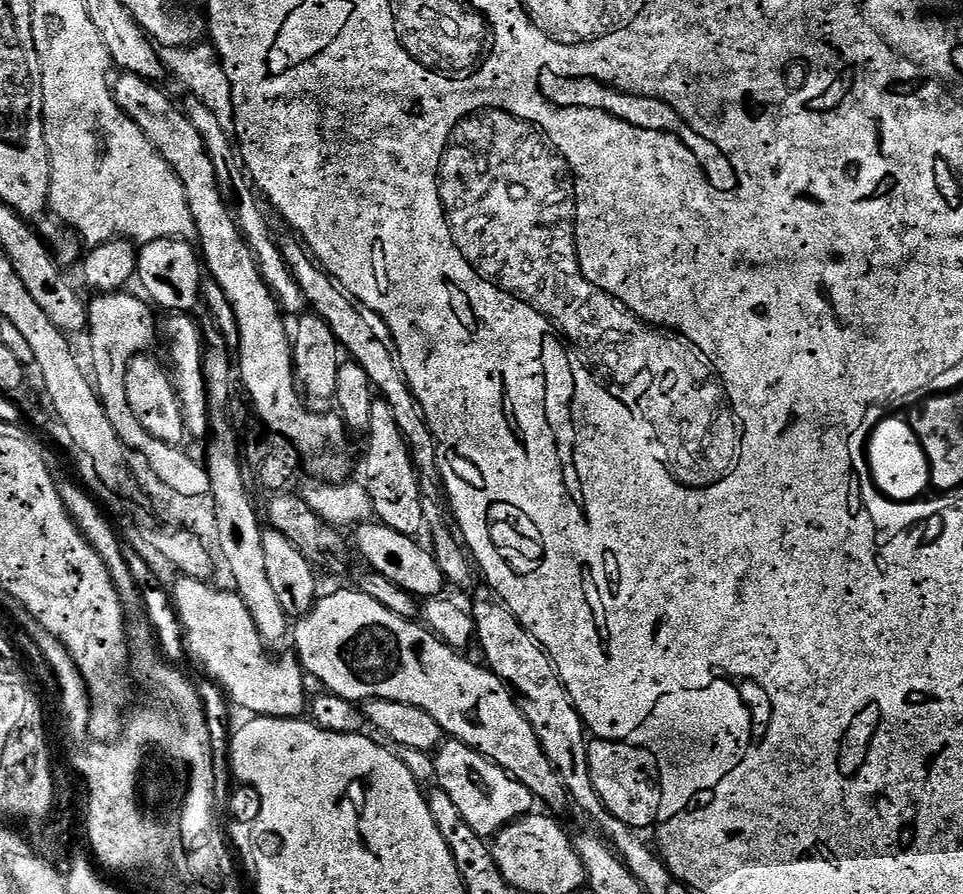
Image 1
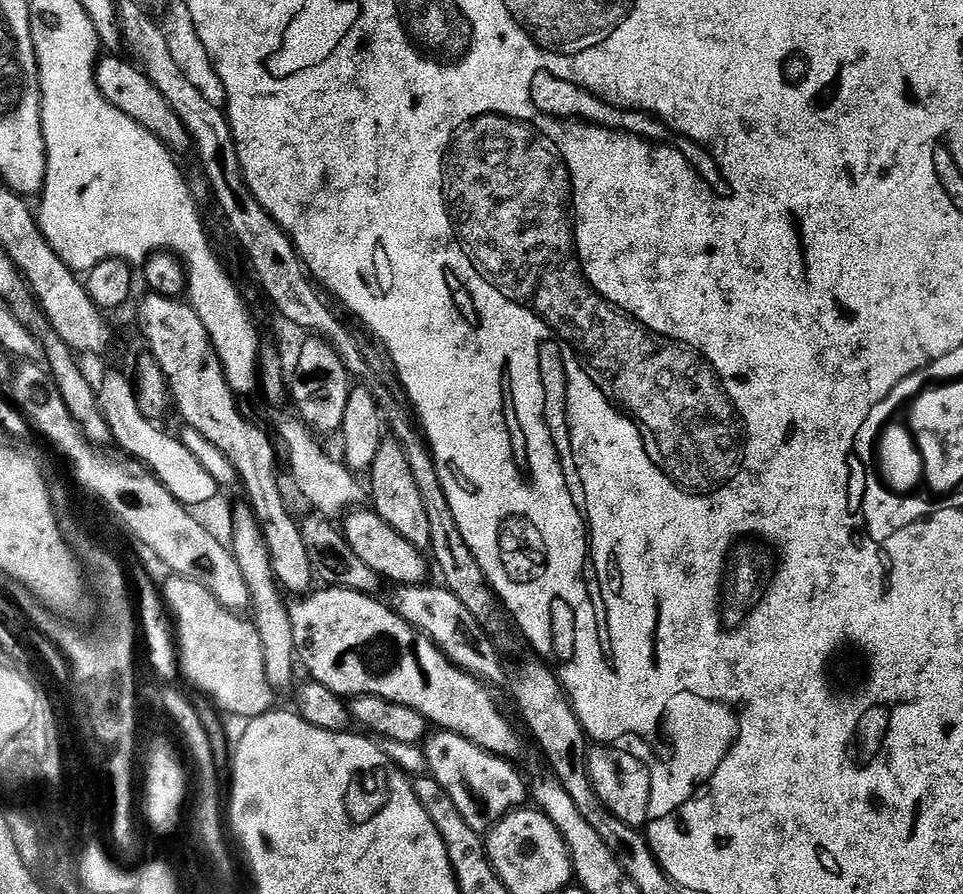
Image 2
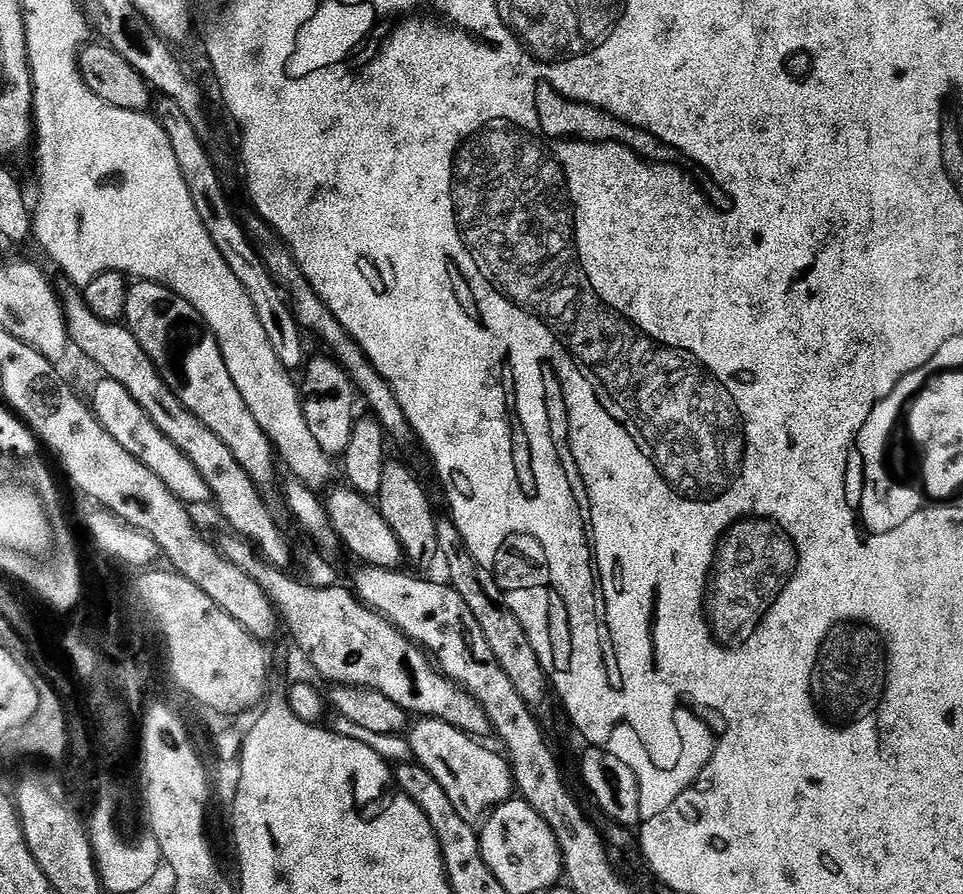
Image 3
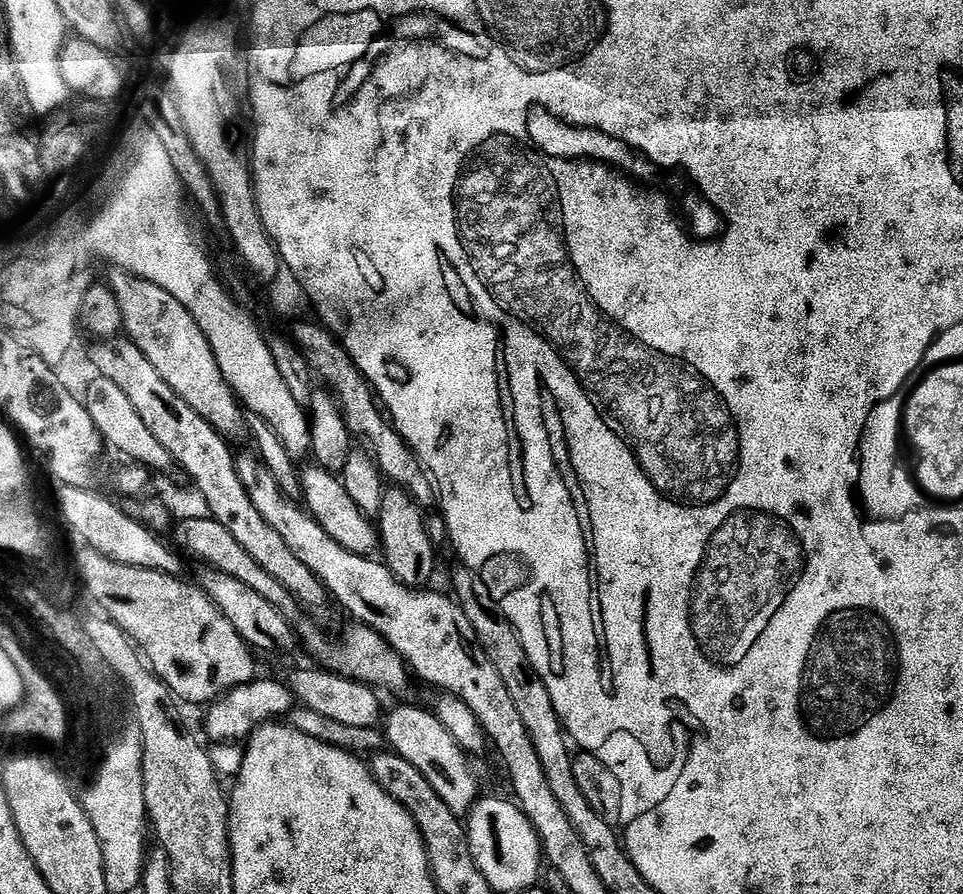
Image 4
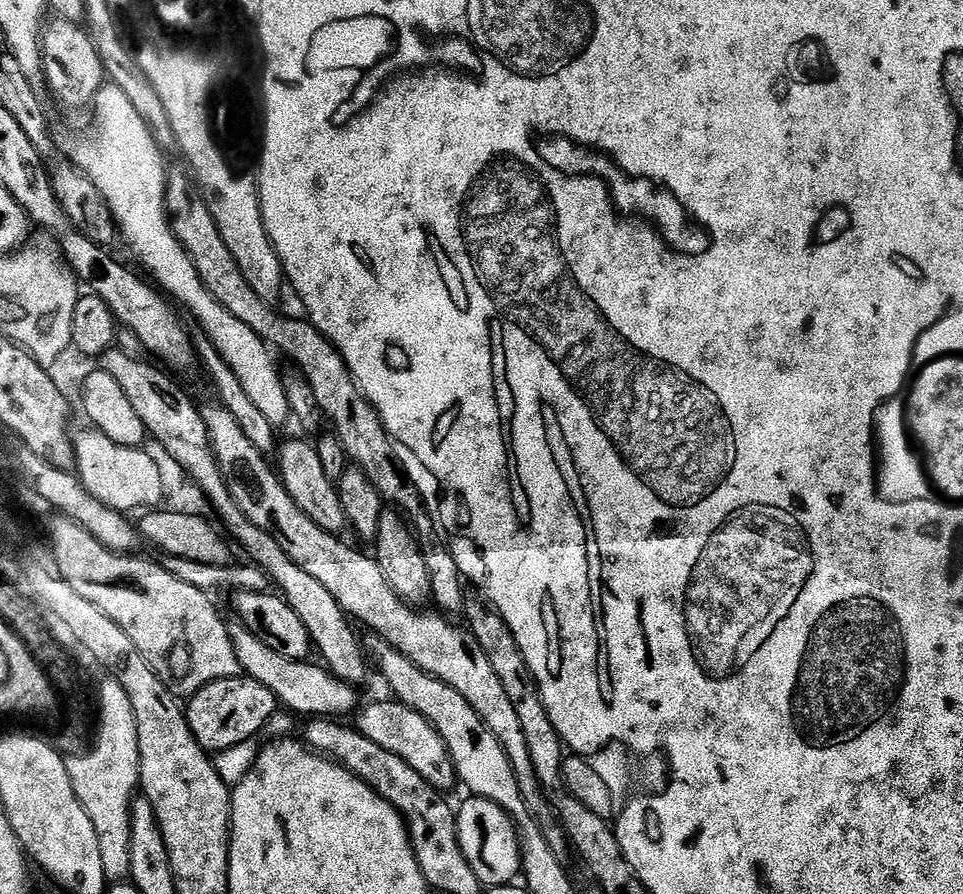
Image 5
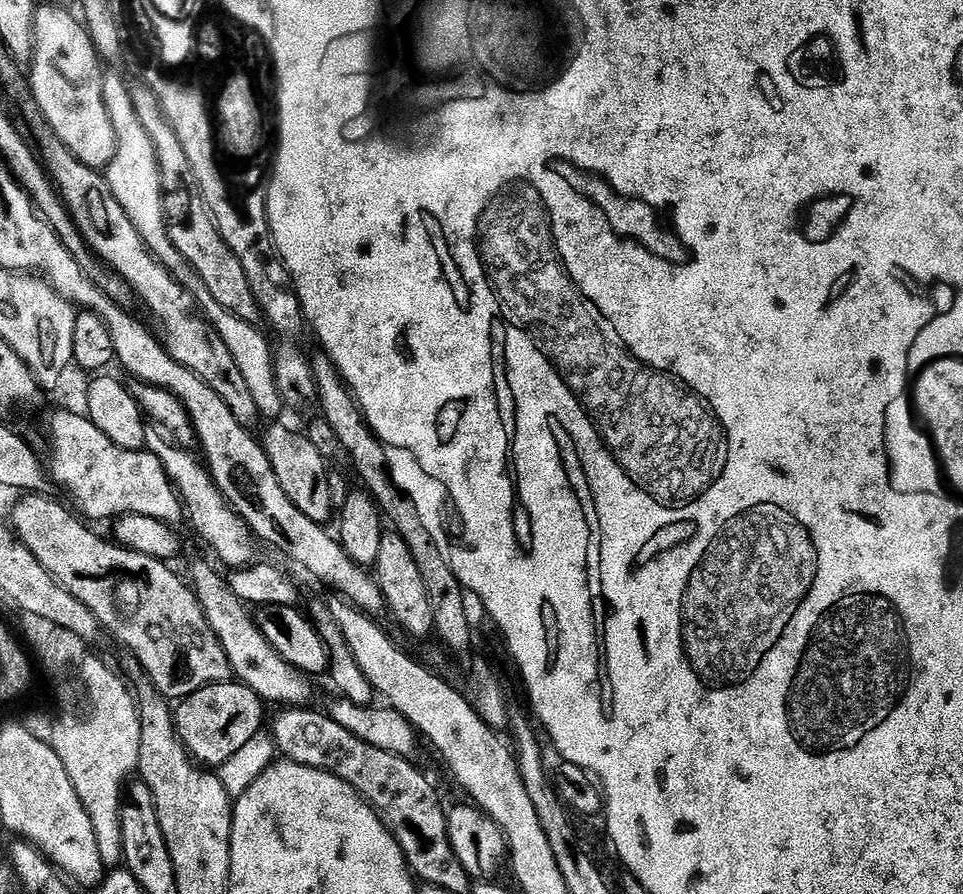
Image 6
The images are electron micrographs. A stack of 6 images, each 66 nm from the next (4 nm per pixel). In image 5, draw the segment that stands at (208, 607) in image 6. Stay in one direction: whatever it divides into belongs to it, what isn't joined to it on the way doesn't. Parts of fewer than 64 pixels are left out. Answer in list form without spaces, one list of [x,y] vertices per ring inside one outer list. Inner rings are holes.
[[[239,622],[229,623],[227,627],[241,673],[266,686],[283,707],[285,704],[290,711],[301,712],[305,718],[344,718],[340,716],[351,717],[357,711],[357,689],[333,676],[327,667],[319,663],[312,664],[308,660],[291,660],[282,658],[282,654],[274,654],[270,646],[258,642],[258,638],[254,638],[254,634],[250,634],[250,630]]]

